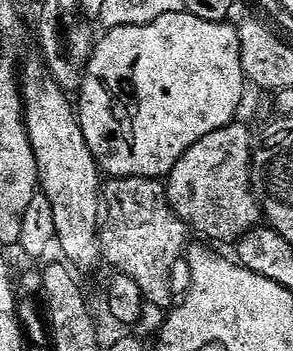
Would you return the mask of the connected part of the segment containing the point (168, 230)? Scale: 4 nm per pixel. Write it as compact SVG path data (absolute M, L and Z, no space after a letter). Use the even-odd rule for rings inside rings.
M116 176L107 178L101 184L101 215L99 218L99 254L104 261L108 260L112 264L111 268L116 272L128 275L137 282L137 287L143 296L144 301L148 305L156 304L157 307L167 310L172 307L173 299L171 300L171 280L167 275L171 272L171 267L175 264L175 259L184 255L185 249L188 247L187 232L189 233L188 225L183 223L183 219L171 209L171 204L167 201L167 189L162 179L153 176Z

